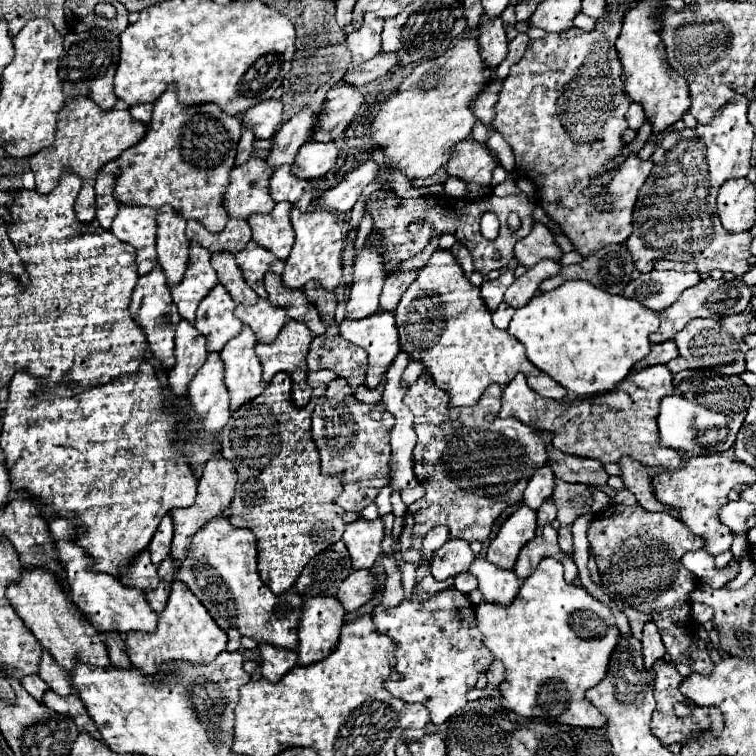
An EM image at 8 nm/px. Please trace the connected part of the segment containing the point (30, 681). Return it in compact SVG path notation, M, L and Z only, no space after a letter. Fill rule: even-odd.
M27 675L25 679L21 679L21 685L23 685L25 691L31 693L37 701L41 701L43 693L49 689L49 685L47 685L39 675Z

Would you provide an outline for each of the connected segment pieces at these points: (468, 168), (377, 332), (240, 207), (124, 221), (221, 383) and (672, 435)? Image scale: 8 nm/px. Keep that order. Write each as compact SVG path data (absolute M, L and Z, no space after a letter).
M465 139L465 143L455 145L455 153L445 169L449 175L459 177L467 184L489 186L497 165L497 159L491 155L485 143Z
M377 311L365 319L343 319L339 335L367 351L369 365L365 385L375 389L401 349L395 315L391 311Z
M251 157L247 163L233 167L229 187L223 195L229 217L247 219L251 213L269 213L275 205L275 201L269 195L269 177L271 177L269 163L267 163L267 159L261 159L261 157Z
M121 205L117 217L113 219L111 233L135 249L139 275L149 273L157 265L155 231L155 209L149 207Z
M209 353L203 367L189 383L191 403L201 417L203 431L213 439L229 421L229 393L225 387L225 363L219 353Z
M677 391L661 399L657 417L659 443L663 447L671 447L691 455L721 453L733 445L743 419L745 411L741 411L741 407L737 407L737 411L717 411L717 407L709 407L709 403L697 403L697 399L687 393L685 399L681 399L681 391Z

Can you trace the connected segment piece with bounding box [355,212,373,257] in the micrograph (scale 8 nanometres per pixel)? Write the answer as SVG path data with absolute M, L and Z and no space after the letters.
M365 212L362 221L359 224L359 231L355 241L355 257L361 251L367 236L373 231L373 219L369 212Z

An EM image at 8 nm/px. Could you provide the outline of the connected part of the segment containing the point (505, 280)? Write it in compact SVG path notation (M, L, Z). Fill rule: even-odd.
M507 269L505 273L501 273L497 279L485 279L481 285L481 297L485 299L485 305L495 311L499 307L499 303L503 301L503 293L507 291L507 287L515 281L513 269Z

